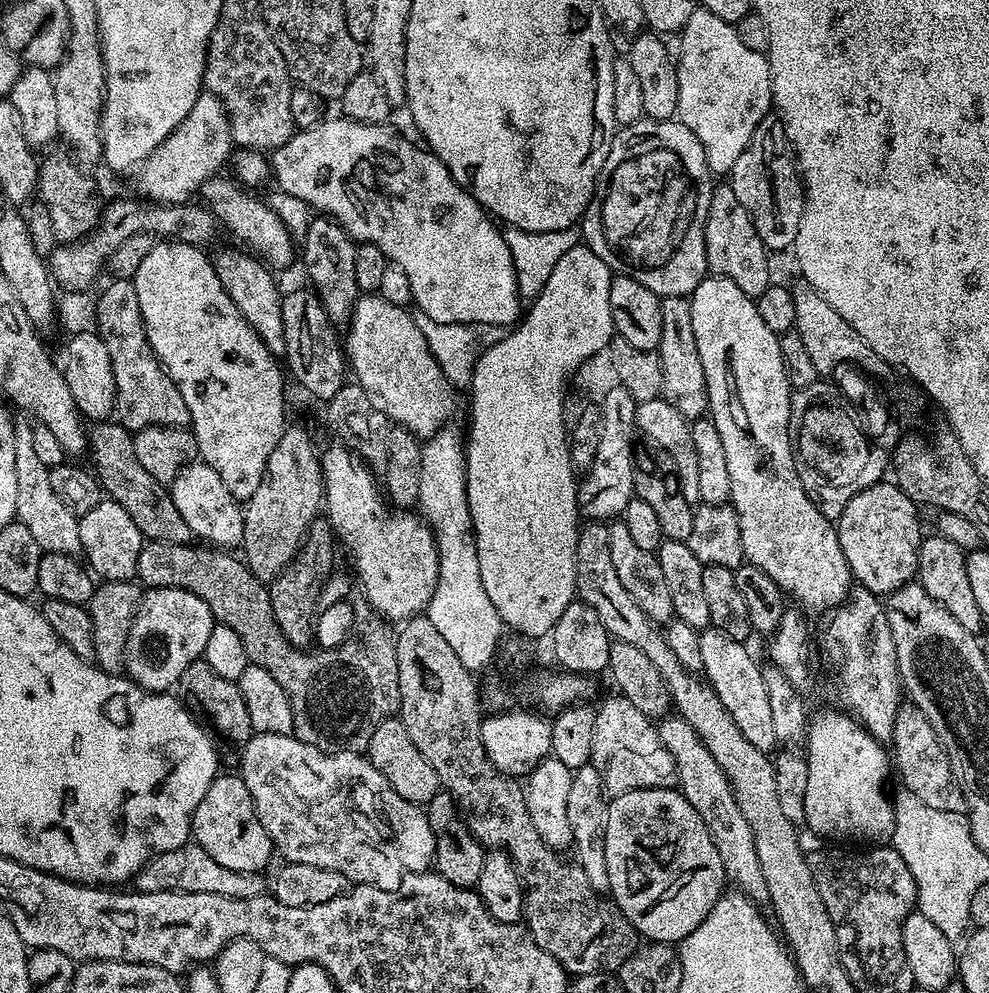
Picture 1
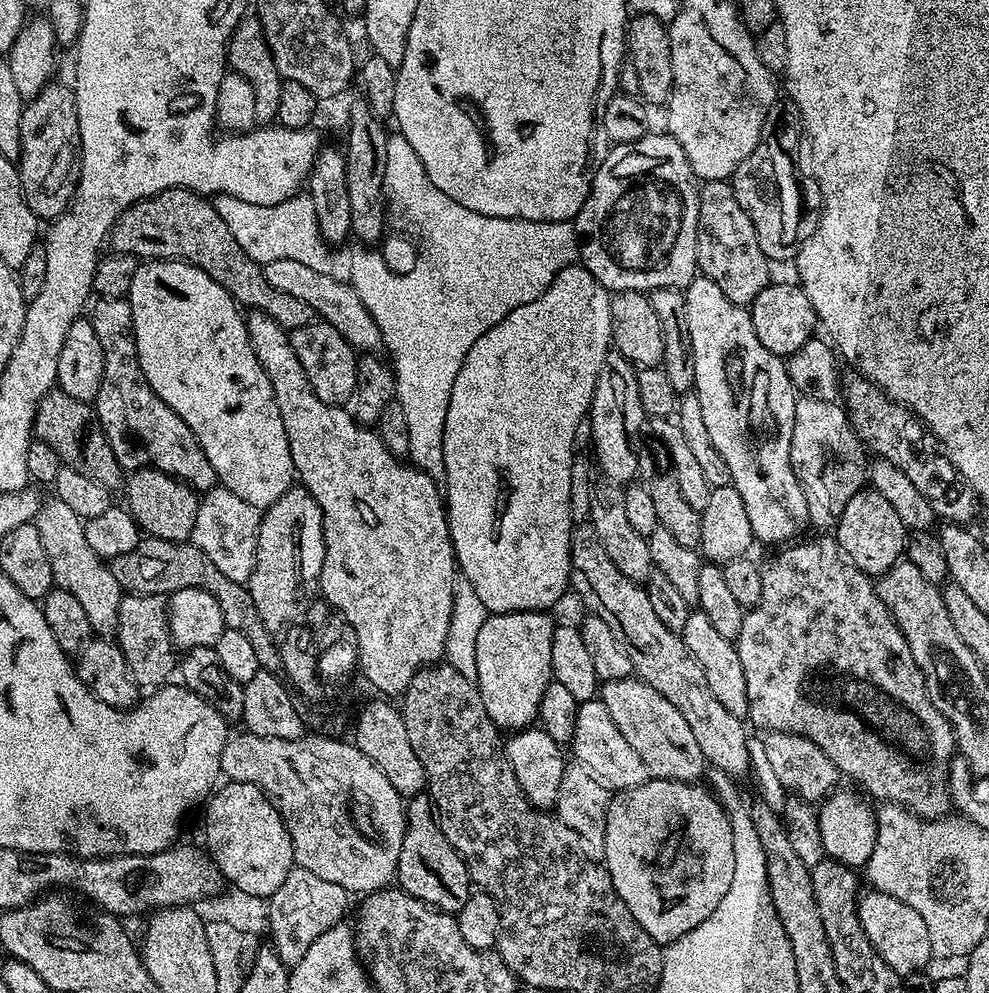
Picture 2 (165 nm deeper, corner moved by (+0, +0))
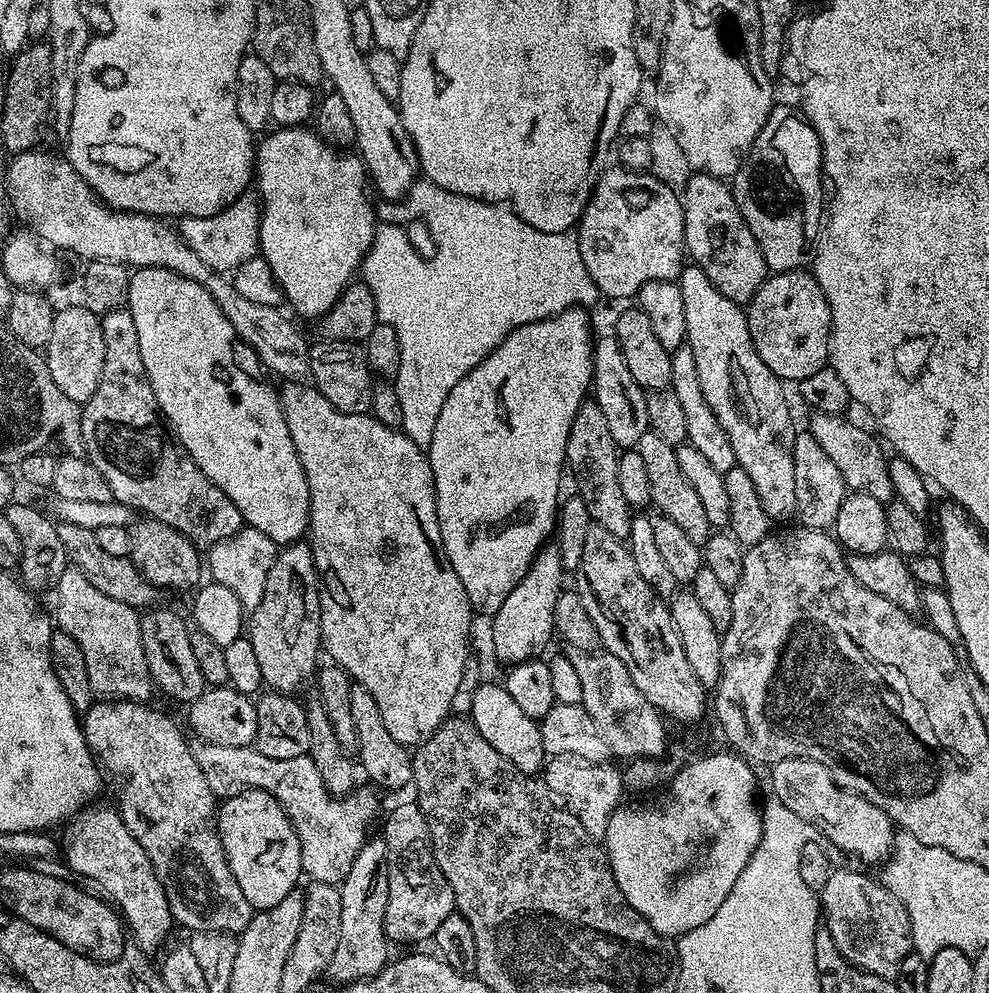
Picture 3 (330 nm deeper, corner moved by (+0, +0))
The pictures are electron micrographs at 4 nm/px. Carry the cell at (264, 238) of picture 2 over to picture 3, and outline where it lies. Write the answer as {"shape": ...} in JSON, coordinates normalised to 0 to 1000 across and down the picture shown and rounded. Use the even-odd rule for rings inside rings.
{"shape":[[[254,196],[242,197],[233,207],[229,207],[220,216],[212,216],[208,220],[184,218],[180,222],[182,239],[218,274],[234,276],[245,264],[263,253],[263,205]]]}

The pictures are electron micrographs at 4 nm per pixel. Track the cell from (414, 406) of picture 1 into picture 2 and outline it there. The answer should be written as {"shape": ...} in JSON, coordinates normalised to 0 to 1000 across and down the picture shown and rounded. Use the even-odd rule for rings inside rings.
{"shape":[[[281,260],[281,264],[266,267],[266,271],[269,284],[273,288],[285,296],[295,296],[305,304],[311,305],[319,317],[338,328],[338,332],[342,332],[342,336],[346,336],[346,340],[350,340],[350,344],[354,344],[357,350],[380,352],[380,349],[385,349],[384,332],[374,312],[370,312],[366,300],[362,300],[353,283],[339,282],[330,276],[322,276],[322,272],[313,272],[313,268],[305,268],[305,264],[297,264],[293,260]]]}

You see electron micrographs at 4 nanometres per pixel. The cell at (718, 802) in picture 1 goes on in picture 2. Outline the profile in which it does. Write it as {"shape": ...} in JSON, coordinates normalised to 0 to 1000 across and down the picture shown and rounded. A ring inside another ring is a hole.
{"shape":[[[646,683],[617,685],[606,694],[605,701],[613,715],[617,715],[617,723],[621,723],[621,731],[625,731],[629,743],[645,755],[645,763],[653,767],[660,782],[704,788],[713,780],[714,766],[698,735],[698,727],[694,727],[694,723],[686,719],[686,711],[677,711],[661,691]]]}

